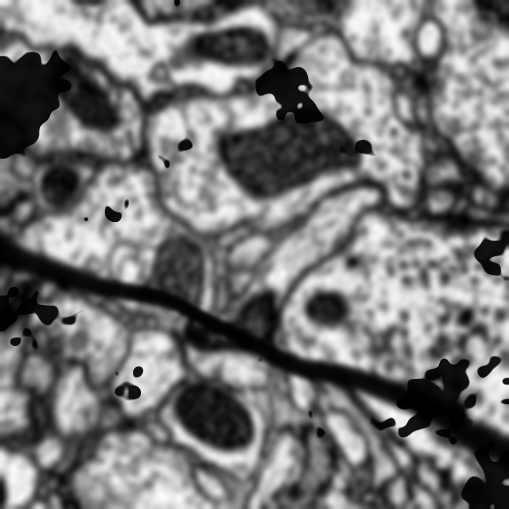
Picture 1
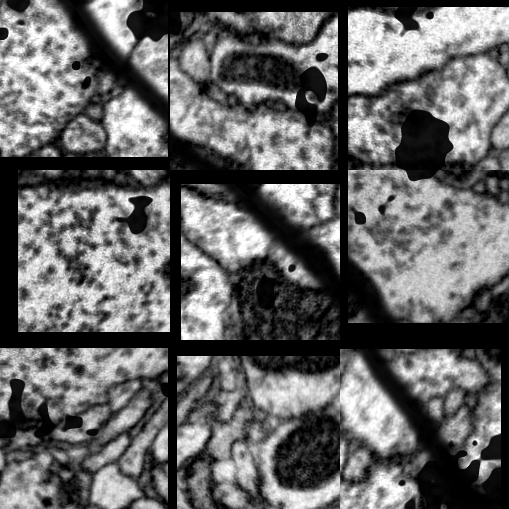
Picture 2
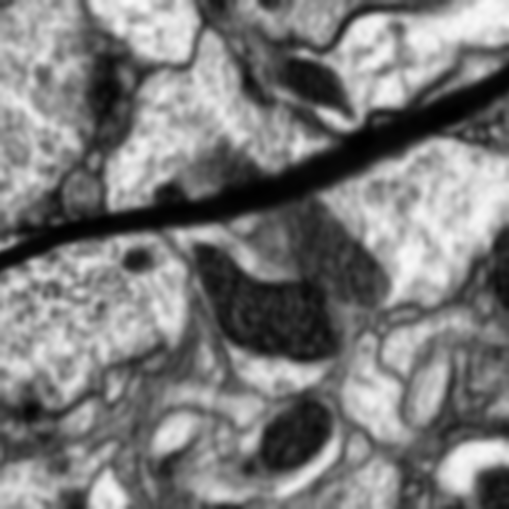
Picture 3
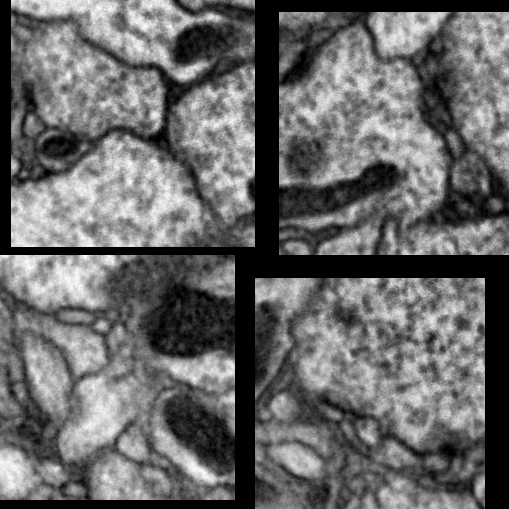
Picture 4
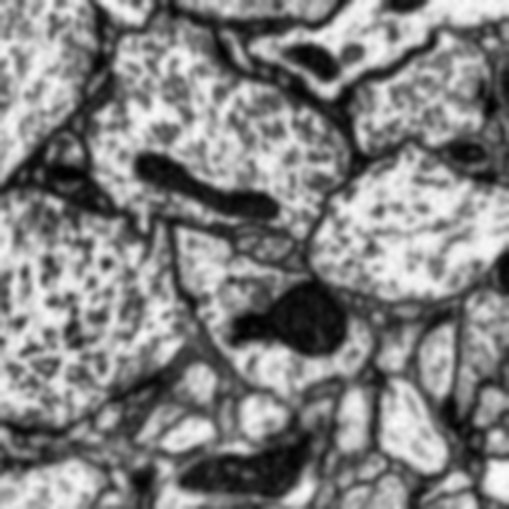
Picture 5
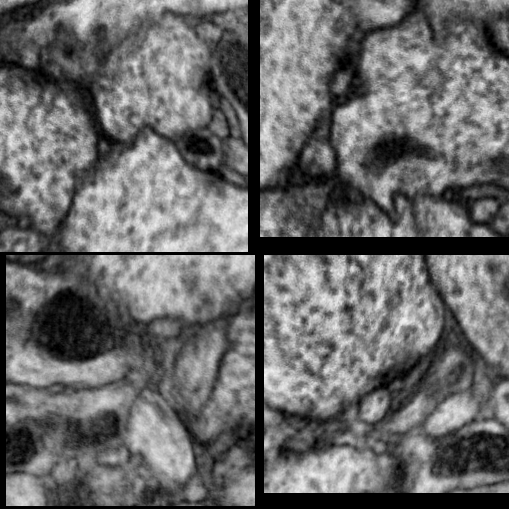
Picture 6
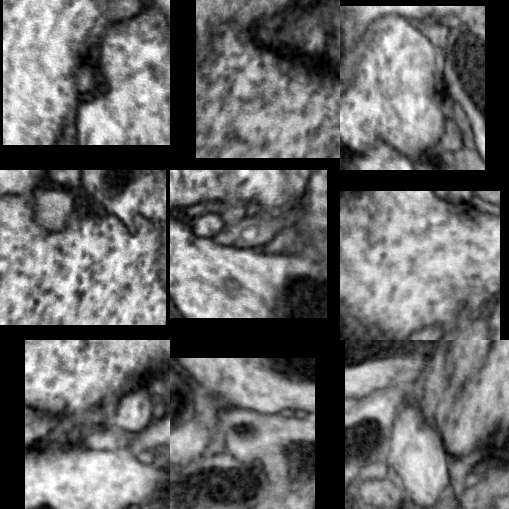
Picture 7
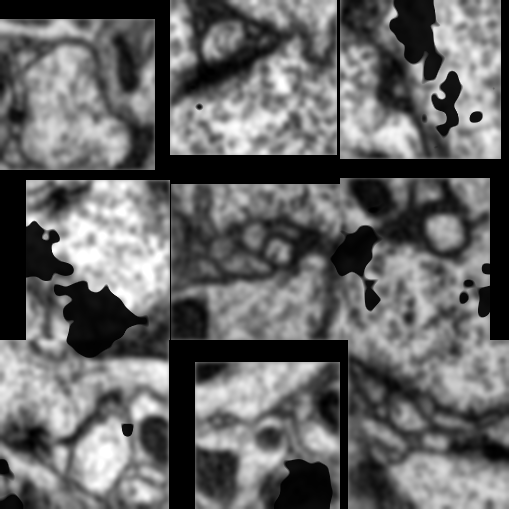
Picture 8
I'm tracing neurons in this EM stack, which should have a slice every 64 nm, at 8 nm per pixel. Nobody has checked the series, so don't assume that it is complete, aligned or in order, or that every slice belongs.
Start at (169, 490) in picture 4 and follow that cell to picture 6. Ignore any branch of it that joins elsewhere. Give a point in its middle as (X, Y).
(103, 478)

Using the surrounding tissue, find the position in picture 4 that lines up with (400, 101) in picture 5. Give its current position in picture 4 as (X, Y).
(117, 88)

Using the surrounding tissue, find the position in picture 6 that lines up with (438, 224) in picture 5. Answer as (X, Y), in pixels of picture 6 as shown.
(176, 228)

